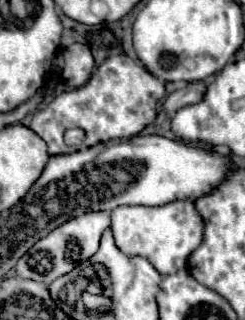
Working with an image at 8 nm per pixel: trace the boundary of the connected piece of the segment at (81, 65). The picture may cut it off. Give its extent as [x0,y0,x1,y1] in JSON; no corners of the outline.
[61,42,95,88]

